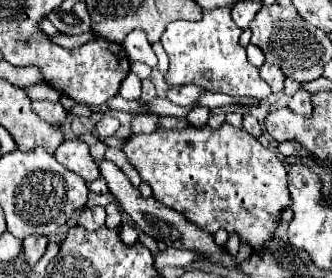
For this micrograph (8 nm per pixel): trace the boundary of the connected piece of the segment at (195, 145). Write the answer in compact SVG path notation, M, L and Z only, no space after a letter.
M229 124L217 130L191 126L187 130L159 128L153 134L131 134L121 150L141 180L153 188L155 200L185 214L211 234L219 228L237 232L253 250L271 240L279 212L291 202L283 160L251 134Z

